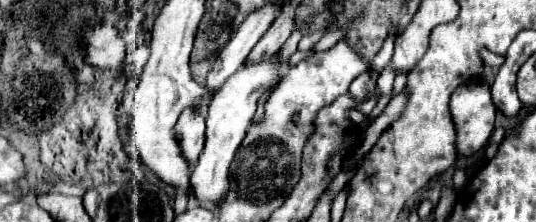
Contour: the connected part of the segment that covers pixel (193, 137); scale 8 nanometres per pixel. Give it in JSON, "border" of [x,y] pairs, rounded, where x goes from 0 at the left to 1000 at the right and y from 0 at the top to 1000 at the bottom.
{"border":[[[347,491],[325,563],[325,626],[332,635],[347,734],[354,752],[366,743],[369,698],[381,662],[381,527],[362,527],[362,509]]]}

